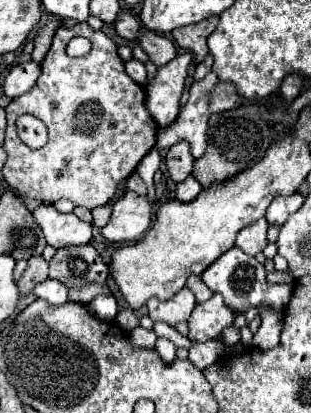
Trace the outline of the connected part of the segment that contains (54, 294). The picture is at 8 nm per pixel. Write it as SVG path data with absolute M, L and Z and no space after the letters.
M46 279L46 281L38 283L34 287L34 293L36 293L36 297L46 299L48 303L54 303L54 305L68 301L68 287L58 279Z

